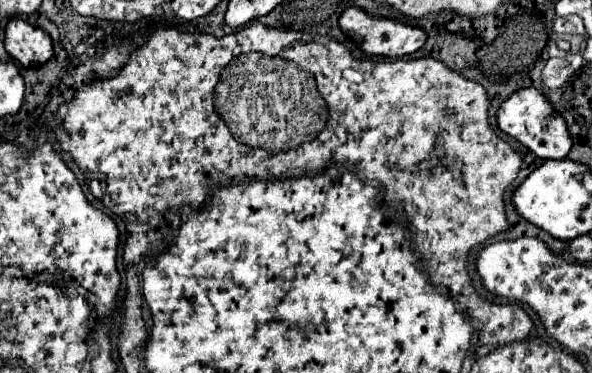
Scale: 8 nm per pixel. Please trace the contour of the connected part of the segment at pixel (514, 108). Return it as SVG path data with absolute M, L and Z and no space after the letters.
M535 87L519 89L515 91L499 109L497 113L499 127L503 133L515 137L519 143L523 143L529 151L533 151L541 159L565 159L571 151L571 133L567 129L565 119L555 111L551 101Z

